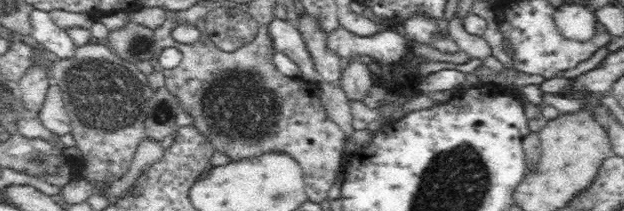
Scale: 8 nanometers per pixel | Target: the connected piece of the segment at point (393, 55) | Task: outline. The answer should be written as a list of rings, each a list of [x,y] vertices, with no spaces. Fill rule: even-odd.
[[[344,27],[327,34],[324,49],[340,58],[370,56],[384,67],[400,64],[410,52],[405,38],[396,31],[358,36]]]

